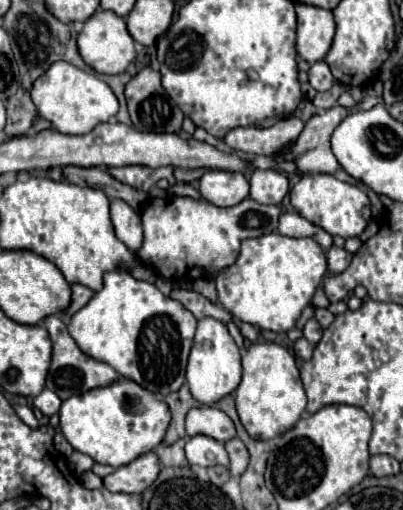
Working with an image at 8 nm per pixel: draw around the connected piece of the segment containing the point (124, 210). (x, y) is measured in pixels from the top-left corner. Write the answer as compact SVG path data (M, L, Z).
M122 199L110 201L110 217L116 231L116 237L130 249L138 251L142 243L142 227L140 227L140 213L132 209Z

